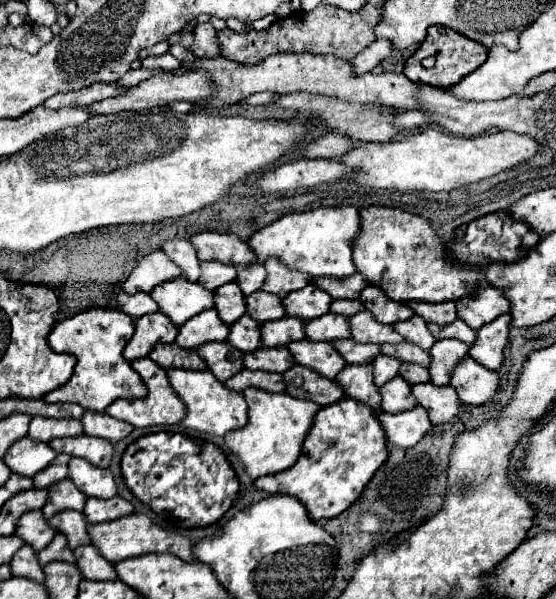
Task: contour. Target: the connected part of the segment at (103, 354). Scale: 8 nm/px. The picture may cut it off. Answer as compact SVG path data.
M90 309L58 323L48 335L48 345L56 353L68 353L76 357L76 367L70 381L44 395L48 403L78 403L90 411L106 411L116 399L142 399L146 387L124 359L122 351L134 335L134 321L130 315L118 309Z

